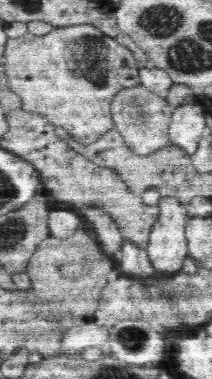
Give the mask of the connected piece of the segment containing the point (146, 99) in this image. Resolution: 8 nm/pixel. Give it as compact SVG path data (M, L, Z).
M140 84L123 89L113 95L110 110L115 128L121 133L125 144L133 150L134 154L141 154L141 156L152 154L152 152L172 144L168 129L172 122L173 111L163 96L150 92Z

